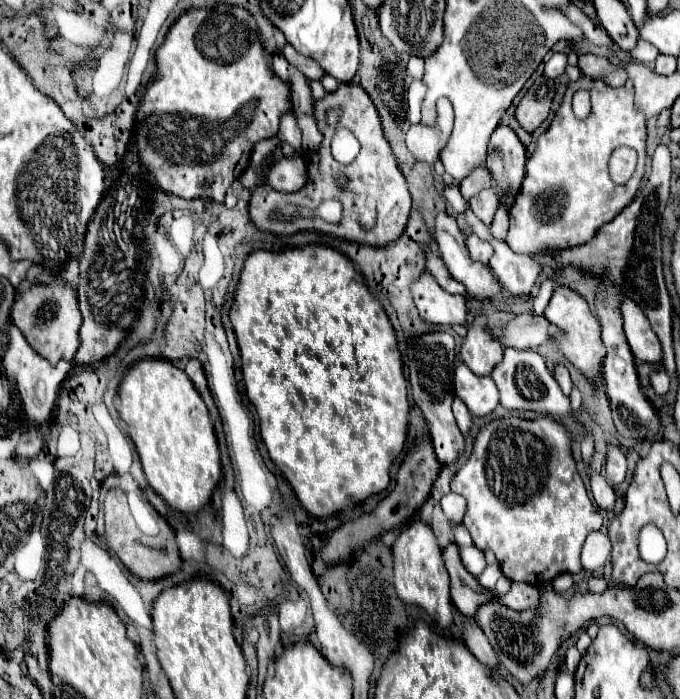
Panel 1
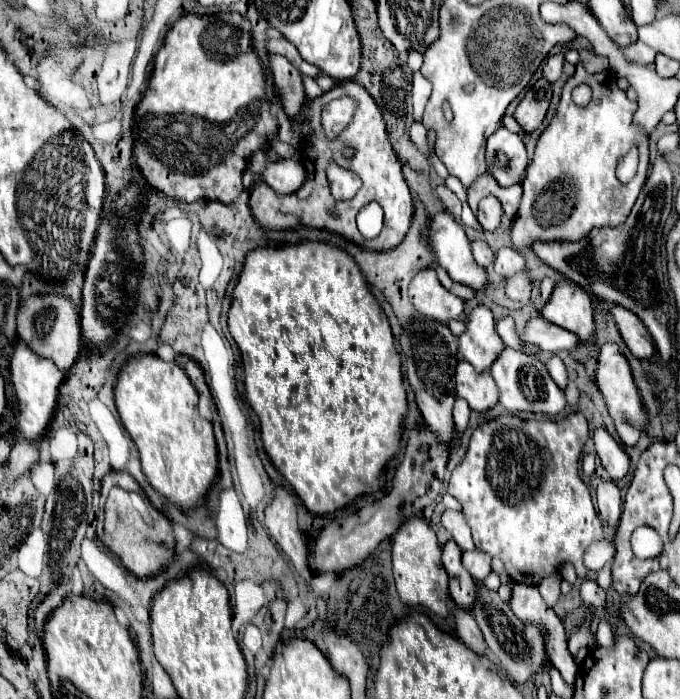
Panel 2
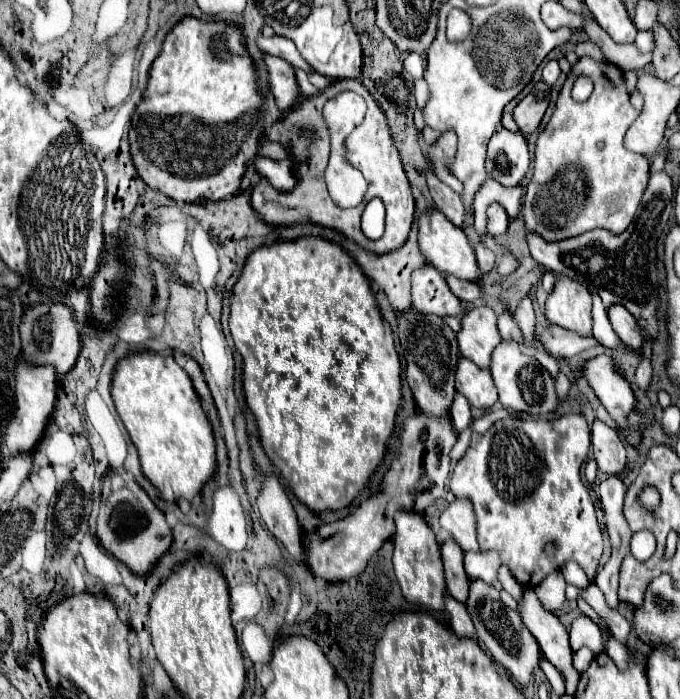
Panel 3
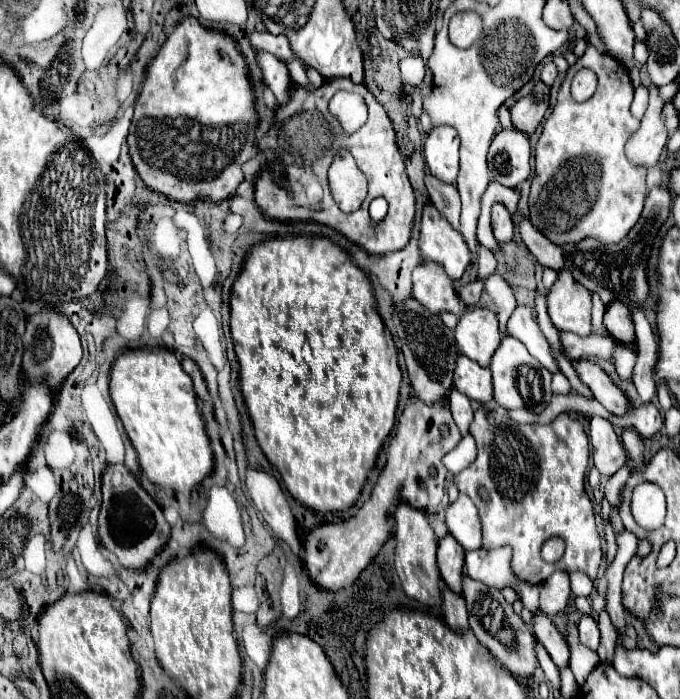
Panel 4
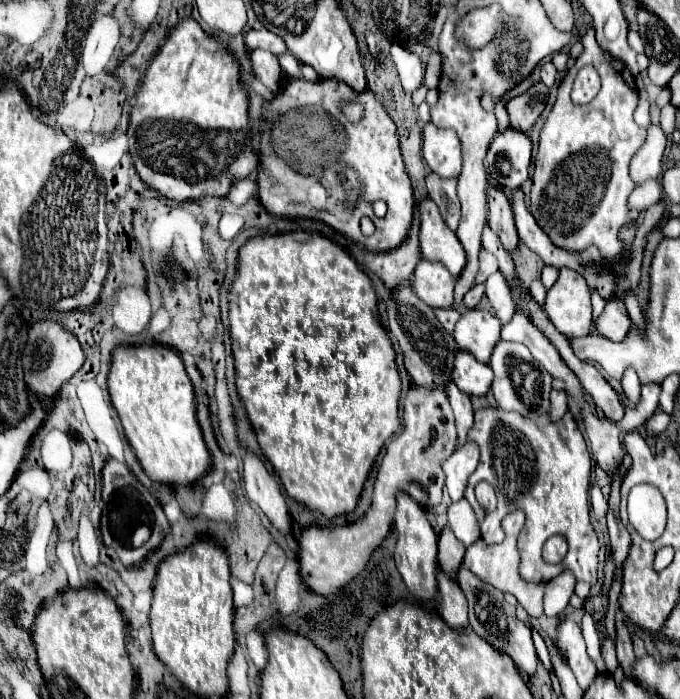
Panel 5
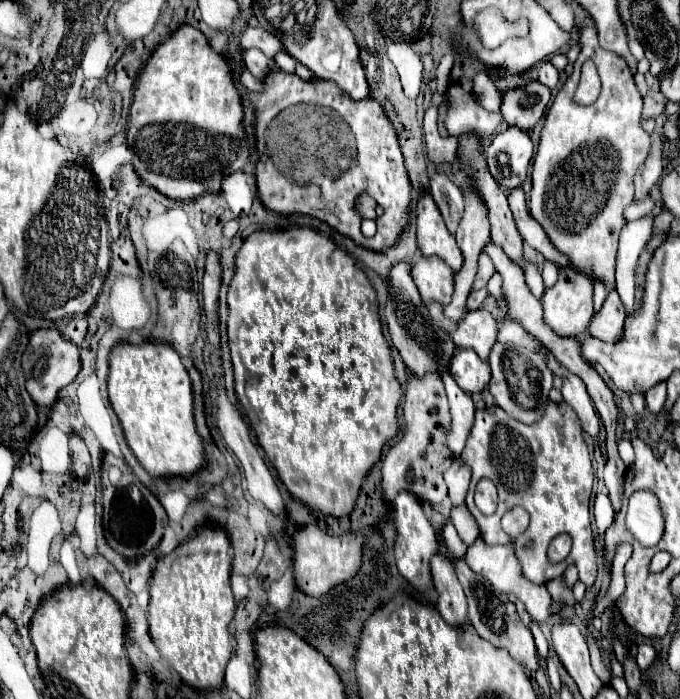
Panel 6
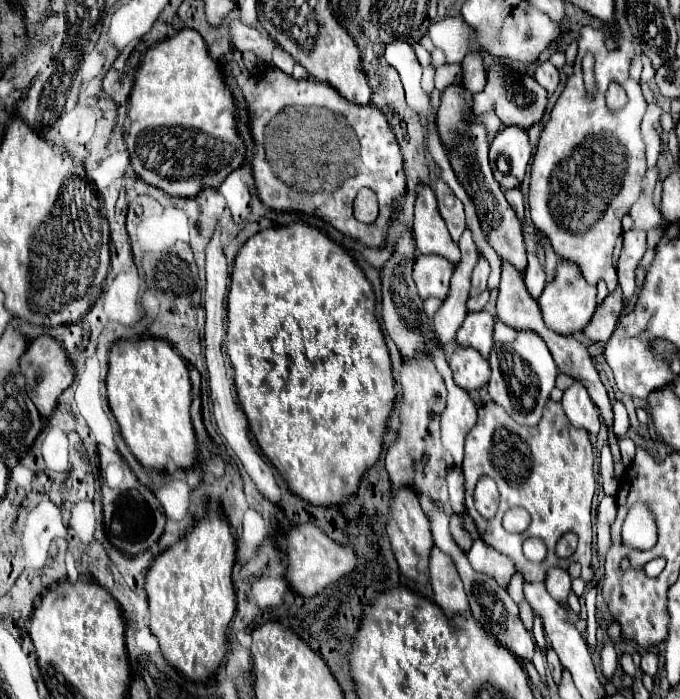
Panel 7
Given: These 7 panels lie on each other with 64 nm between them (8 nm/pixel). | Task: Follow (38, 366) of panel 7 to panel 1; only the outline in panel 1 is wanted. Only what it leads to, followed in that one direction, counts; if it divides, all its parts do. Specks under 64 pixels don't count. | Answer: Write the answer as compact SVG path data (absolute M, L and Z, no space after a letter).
M48 282L48 284L34 284L30 290L20 292L12 306L12 322L20 328L26 342L50 364L56 360L72 360L80 346L80 324L82 316L78 310L78 296L76 288L66 282Z

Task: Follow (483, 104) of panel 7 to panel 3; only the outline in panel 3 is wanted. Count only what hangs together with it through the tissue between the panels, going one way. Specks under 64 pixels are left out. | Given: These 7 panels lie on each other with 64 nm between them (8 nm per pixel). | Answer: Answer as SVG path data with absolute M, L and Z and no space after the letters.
M540 80L534 84L530 94L522 98L514 108L514 120L524 134L532 134L540 126L540 120L548 104L550 104L550 86L544 80Z

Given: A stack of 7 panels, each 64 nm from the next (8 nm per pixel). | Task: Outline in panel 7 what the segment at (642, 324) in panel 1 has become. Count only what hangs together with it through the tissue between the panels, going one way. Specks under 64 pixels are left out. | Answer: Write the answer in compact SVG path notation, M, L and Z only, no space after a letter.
M616 288L614 292L610 292L606 296L606 300L596 308L590 324L584 328L584 334L592 340L592 342L600 342L604 344L612 332L616 330L618 318L624 312L624 302L622 302L622 292L620 288Z

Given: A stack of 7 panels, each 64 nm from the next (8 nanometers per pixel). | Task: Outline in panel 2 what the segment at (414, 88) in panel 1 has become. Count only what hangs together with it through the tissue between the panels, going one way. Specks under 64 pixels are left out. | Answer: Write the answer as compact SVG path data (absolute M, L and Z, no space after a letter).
M414 74L414 82L412 82L412 104L414 104L414 122L418 122L422 118L422 112L424 112L424 106L428 102L428 96L430 96L430 84L422 78L422 74Z

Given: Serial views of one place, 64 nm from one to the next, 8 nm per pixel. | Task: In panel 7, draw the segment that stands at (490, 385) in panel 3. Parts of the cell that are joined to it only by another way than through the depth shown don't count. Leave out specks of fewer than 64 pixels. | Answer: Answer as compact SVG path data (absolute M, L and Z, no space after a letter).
M458 346L450 356L454 380L464 390L480 390L490 380L490 364L474 348Z

